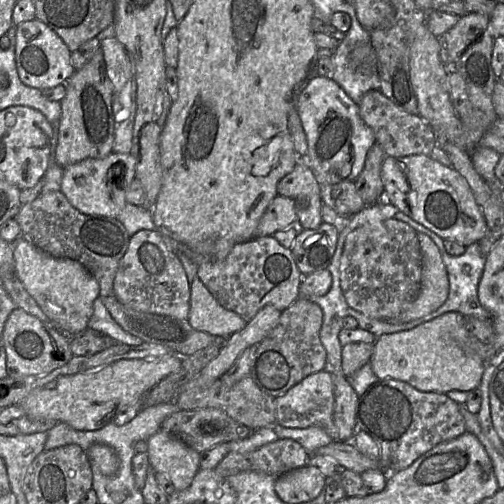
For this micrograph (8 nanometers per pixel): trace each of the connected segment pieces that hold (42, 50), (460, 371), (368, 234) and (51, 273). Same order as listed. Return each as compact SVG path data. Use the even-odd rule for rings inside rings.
M38 19L22 22L16 27L15 62L23 84L45 90L65 84L74 74L71 51L64 41Z
M447 312L413 329L380 336L369 364L379 380L400 380L421 392L441 394L479 388L486 365L472 349L466 316L459 312Z
M394 217L368 222L350 232L340 260L340 281L348 305L374 319L390 319L407 310L421 289L422 254L418 232Z
M22 237L13 243L15 273L45 314L47 322L70 337L83 333L93 314L93 302L99 296L98 281L76 260L55 258Z

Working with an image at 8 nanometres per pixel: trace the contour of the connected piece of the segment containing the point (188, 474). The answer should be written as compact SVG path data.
M161 429L148 439L146 452L154 472L166 474L176 491L188 488L200 469L201 453Z

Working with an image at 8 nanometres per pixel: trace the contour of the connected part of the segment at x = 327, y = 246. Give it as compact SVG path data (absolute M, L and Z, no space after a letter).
M322 222L315 229L300 229L291 251L303 275L324 270L329 266L338 237L338 228L326 222Z

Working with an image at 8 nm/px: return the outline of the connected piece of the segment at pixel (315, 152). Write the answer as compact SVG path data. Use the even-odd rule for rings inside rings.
M319 76L301 91L295 109L307 138L306 160L319 185L354 181L364 168L369 149L376 143L374 132L360 117L358 105L332 78Z

